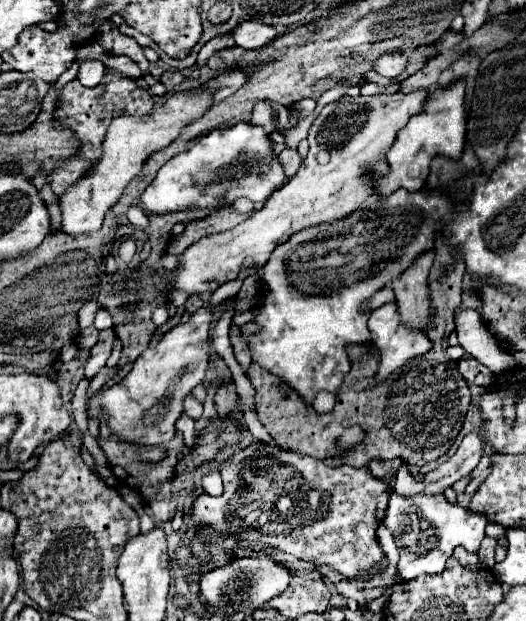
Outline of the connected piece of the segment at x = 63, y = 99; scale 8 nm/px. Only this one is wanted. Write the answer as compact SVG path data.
M104 74L102 82L94 88L86 88L82 86L78 80L72 80L64 86L62 90L62 96L60 96L60 104L54 112L54 116L60 116L60 118L72 118L72 130L76 132L76 136L84 142L98 142L102 140L104 142L104 136L106 136L106 130L110 126L110 120L116 118L116 116L122 116L126 114L124 112L124 94L126 94L126 80L130 78L120 78L116 74Z

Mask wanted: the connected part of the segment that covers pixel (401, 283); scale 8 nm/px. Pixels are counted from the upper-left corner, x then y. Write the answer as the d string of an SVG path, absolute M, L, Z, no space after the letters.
M434 250L420 254L390 288L396 294L398 310L406 326L426 328L430 322L430 294L428 294L428 272L434 262Z

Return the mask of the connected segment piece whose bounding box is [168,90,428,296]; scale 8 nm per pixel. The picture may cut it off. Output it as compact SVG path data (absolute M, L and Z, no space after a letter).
M416 90L412 94L382 94L382 96L358 96L352 102L332 102L322 108L314 118L308 132L310 152L298 174L248 220L240 226L200 238L180 256L180 266L168 272L168 292L182 290L188 296L196 292L212 292L228 280L236 280L244 258L254 258L260 270L274 248L284 244L292 234L318 226L332 224L352 216L370 204L372 198L372 174L362 174L364 162L374 162L374 174L386 174L388 164L384 162L386 150L394 144L396 132L408 124L408 120L420 112L428 92Z

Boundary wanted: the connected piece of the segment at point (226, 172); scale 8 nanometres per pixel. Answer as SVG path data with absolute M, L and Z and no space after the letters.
M254 124L214 130L198 138L188 152L180 152L160 168L154 182L142 194L142 204L154 214L180 212L190 206L218 208L226 202L224 198L240 196L262 204L270 196L272 188L286 178L272 146L270 136L266 136L264 130Z

